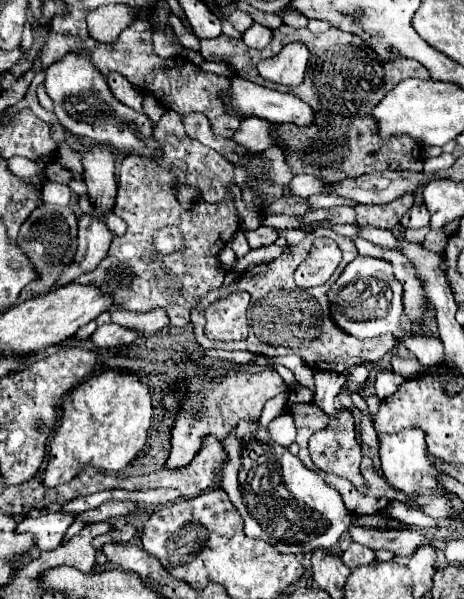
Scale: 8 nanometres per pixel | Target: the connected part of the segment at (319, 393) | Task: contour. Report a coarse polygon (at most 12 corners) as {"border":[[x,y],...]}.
{"border":[[314,370],[316,402],[336,414],[336,396],[346,376]]}

